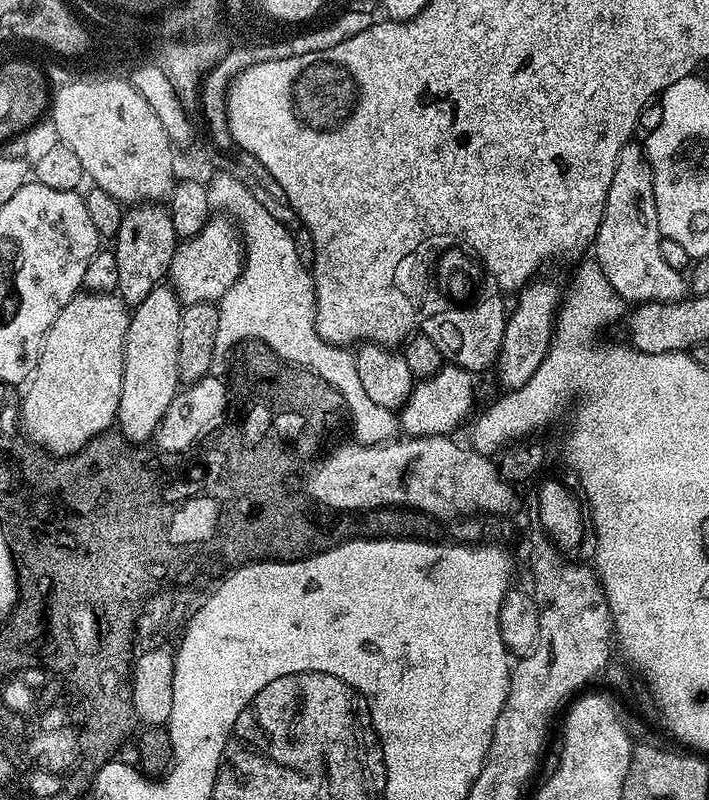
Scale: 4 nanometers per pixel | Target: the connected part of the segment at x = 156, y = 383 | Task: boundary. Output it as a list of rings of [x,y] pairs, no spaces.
[[[171,287],[150,290],[141,304],[131,309],[124,347],[122,398],[116,415],[118,431],[133,445],[151,441],[182,381],[178,370],[178,330],[182,326],[182,305]]]

